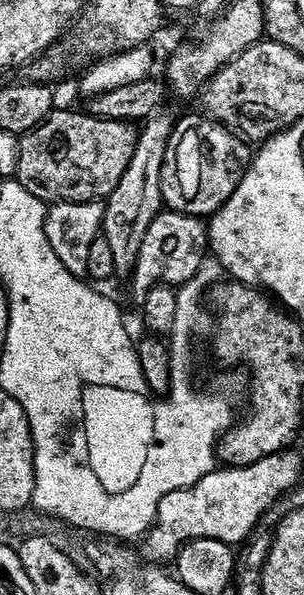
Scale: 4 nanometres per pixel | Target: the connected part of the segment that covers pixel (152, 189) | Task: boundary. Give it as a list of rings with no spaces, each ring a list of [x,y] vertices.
[[[157,114],[140,125],[135,150],[131,154],[131,162],[127,162],[127,170],[123,170],[123,178],[111,190],[104,201],[105,213],[101,219],[101,232],[111,245],[115,261],[115,273],[118,277],[128,277],[139,258],[139,246],[143,246],[143,234],[147,234],[147,226],[163,210],[161,198],[161,167],[167,154],[169,135],[173,133],[174,121],[168,120],[165,114]]]

